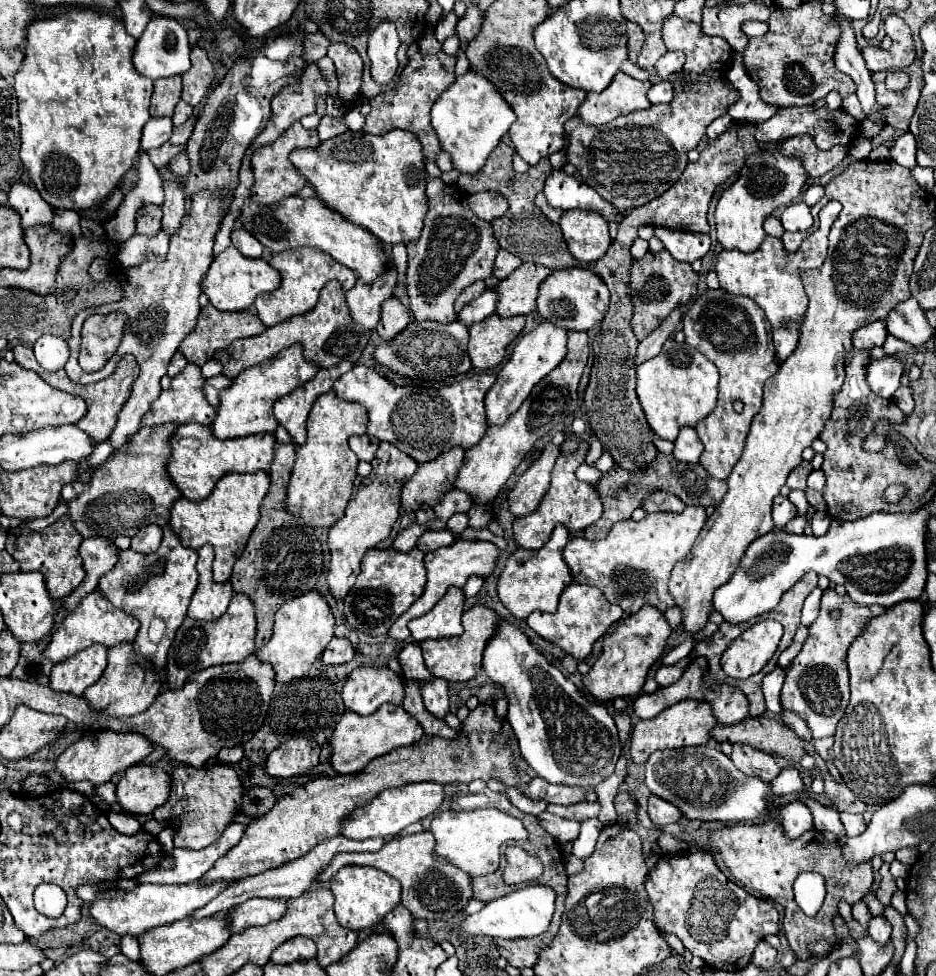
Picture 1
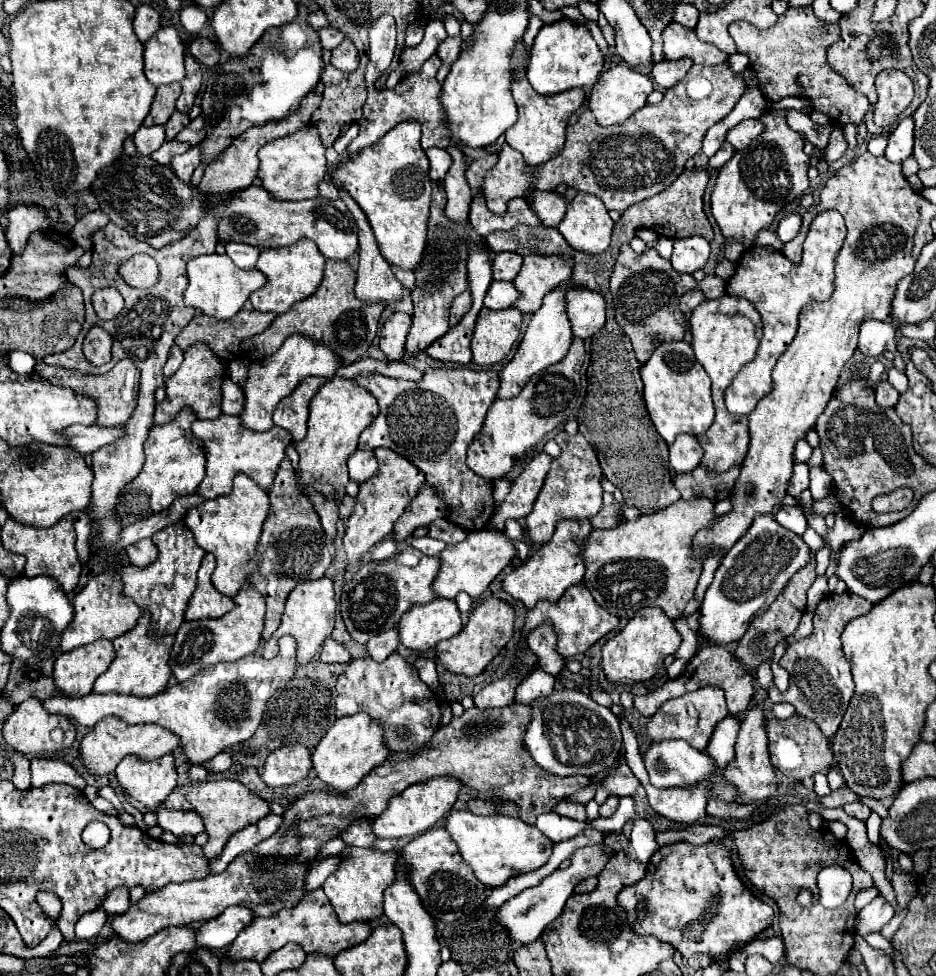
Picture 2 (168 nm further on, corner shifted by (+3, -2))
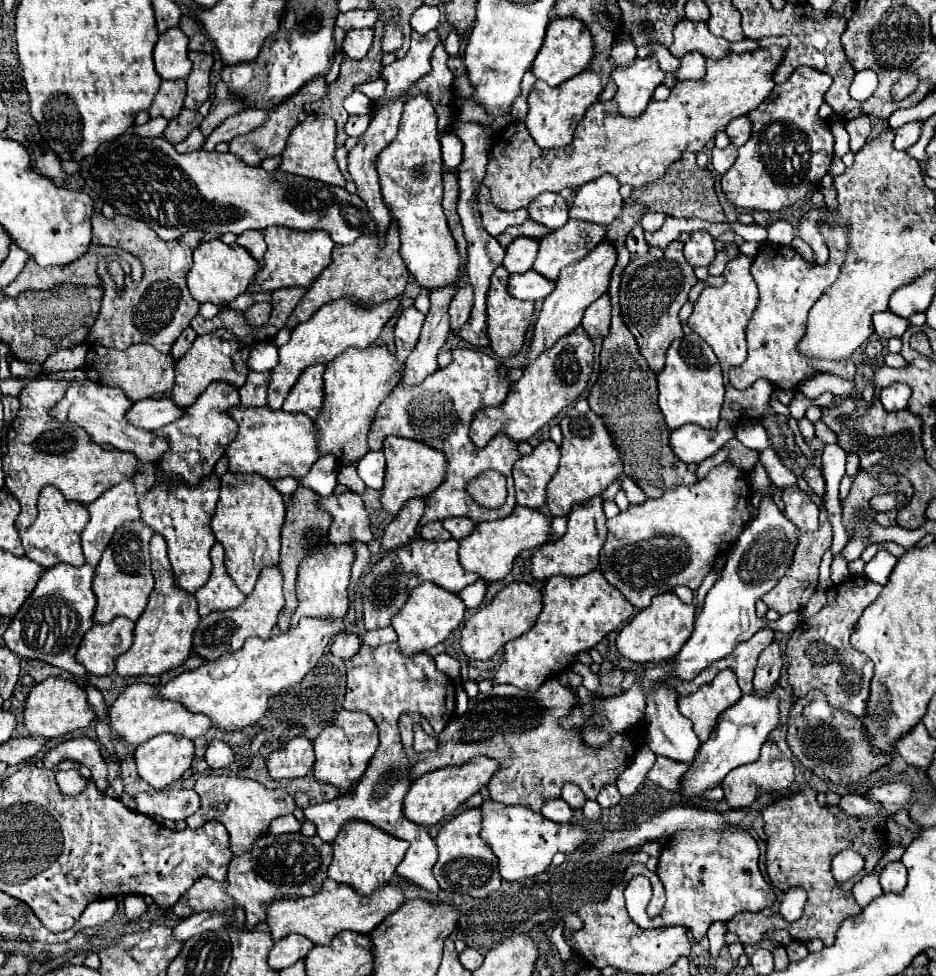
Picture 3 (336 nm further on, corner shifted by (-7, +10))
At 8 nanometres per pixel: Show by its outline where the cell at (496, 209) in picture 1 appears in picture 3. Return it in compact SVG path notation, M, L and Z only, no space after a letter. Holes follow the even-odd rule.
M486 186L480 188L478 194L478 208L480 208L480 216L482 216L482 224L488 230L488 234L498 236L502 234L508 226L516 226L522 224L530 214L528 210L514 210L514 212L502 212L500 208L496 208L496 204L490 200L490 190Z

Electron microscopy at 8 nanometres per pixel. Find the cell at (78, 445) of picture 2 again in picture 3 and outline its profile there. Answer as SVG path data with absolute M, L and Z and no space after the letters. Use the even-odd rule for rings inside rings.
M146 398L140 400L138 404L134 404L128 412L126 412L126 420L136 426L136 428L144 428L144 430L156 430L164 424L170 424L174 420L178 420L182 416L182 408L178 408L170 398Z

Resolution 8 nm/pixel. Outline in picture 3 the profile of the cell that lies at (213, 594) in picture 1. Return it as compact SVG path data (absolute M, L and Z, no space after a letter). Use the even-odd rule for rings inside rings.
M220 542L212 546L210 558L212 558L212 574L208 582L196 592L200 616L210 614L212 610L238 608L246 598L224 568L224 548Z

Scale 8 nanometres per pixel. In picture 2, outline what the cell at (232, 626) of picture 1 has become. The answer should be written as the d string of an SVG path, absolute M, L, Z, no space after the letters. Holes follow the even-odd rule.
M244 588L234 598L234 604L236 606L222 618L184 622L182 628L176 632L176 640L170 654L170 668L178 682L184 682L194 674L198 674L200 670L214 666L218 662L234 662L244 658L246 654L256 652L264 628L264 614L266 614L264 596L254 588Z

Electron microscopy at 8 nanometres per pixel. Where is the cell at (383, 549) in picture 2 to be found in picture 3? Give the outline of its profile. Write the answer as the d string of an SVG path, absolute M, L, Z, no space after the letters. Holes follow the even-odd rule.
M346 492L340 496L330 494L328 498L320 498L320 508L332 514L332 526L328 532L332 544L344 544L352 540L360 542L374 540L369 516L358 494L354 492Z

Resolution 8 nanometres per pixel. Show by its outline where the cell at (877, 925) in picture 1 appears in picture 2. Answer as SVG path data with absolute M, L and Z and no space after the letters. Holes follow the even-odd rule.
M876 896L864 910L858 912L856 918L856 934L858 936L868 936L872 932L880 932L880 928L890 922L894 916L894 906L886 902L882 896Z

